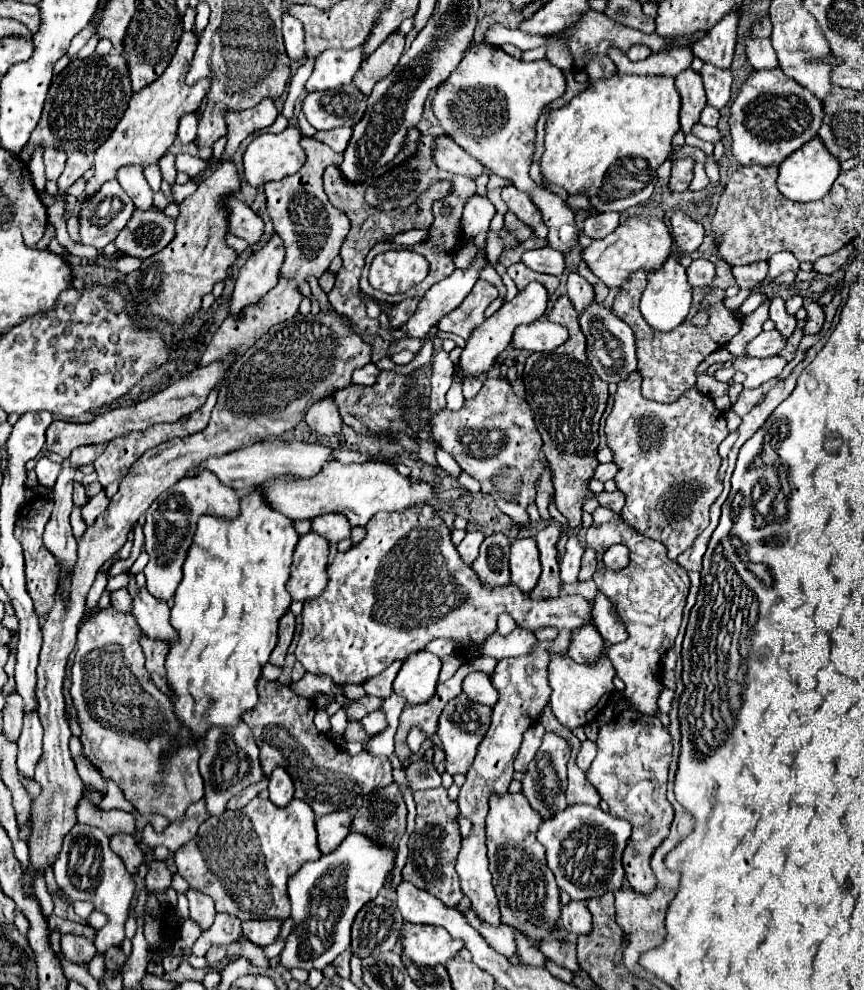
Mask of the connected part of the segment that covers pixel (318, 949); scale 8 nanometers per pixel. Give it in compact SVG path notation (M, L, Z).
M351 832L331 854L315 862L305 862L289 880L291 918L295 926L281 952L281 966L323 970L341 952L349 948L351 924L357 912L373 900L385 886L395 862L395 850L385 844L375 844L359 832Z

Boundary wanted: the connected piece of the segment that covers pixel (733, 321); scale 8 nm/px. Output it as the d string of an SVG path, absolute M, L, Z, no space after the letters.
M633 272L627 280L627 284L623 284L623 288L619 290L615 302L611 304L611 312L621 318L623 322L627 322L637 338L637 370L643 376L643 384L641 384L641 392L645 398L655 400L655 402L675 402L679 398L679 390L687 392L689 388L693 388L695 384L695 368L699 362L703 362L711 352L723 348L739 330L741 330L741 320L737 320L731 310L725 308L725 294L721 294L719 288L711 288L705 292L703 302L699 306L699 310L707 310L709 320L703 328L695 326L691 322L691 318L687 318L683 324L679 324L679 328L671 330L671 332L655 332L641 316L639 312L639 298L645 286L645 272Z

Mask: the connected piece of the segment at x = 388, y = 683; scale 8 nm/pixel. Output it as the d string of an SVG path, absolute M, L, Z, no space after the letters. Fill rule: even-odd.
M393 662L393 664L391 664L387 670L383 670L379 676L367 680L367 682L363 684L365 692L367 692L369 696L389 698L389 696L393 694L393 680L395 680L399 668L401 668L401 662Z

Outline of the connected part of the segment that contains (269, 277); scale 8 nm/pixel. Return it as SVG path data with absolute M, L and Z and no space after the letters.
M275 234L257 254L253 254L239 270L235 290L229 304L229 316L239 316L251 304L257 304L279 282L285 246Z

